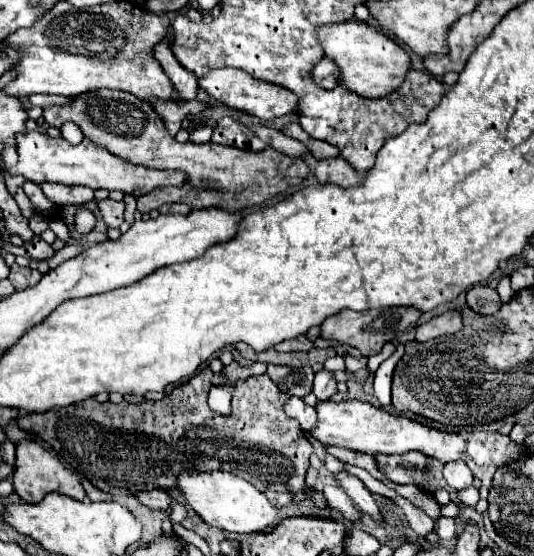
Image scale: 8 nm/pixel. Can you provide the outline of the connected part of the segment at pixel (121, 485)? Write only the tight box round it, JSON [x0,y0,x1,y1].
[18,368,326,508]

